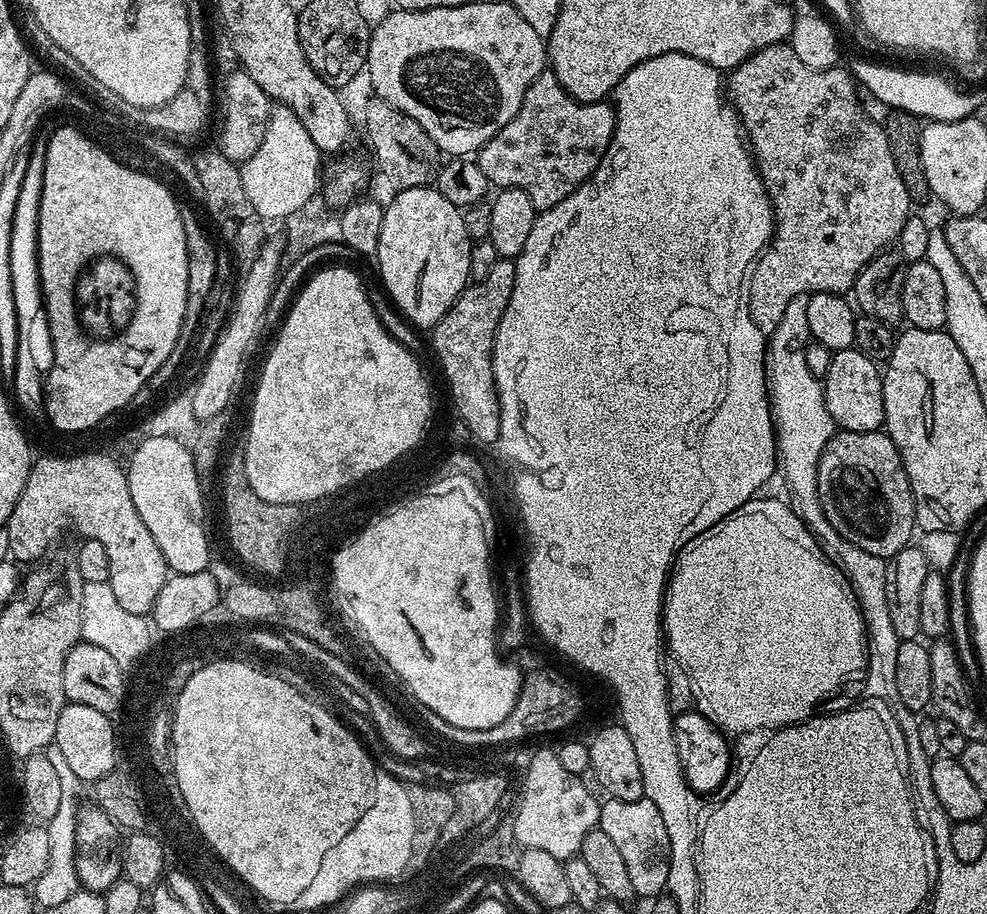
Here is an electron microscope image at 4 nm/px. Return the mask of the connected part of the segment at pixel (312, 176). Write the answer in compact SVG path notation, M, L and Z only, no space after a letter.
M276 106L271 109L271 116L265 126L264 136L257 152L242 164L245 187L256 210L264 213L265 218L294 215L312 200L316 192L316 183L321 183L320 160L322 153L314 146L314 138L306 132L291 109Z

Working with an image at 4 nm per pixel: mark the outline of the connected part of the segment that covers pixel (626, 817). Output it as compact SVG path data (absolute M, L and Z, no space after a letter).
M643 798L634 802L605 799L600 806L598 828L606 832L622 854L627 876L637 897L655 898L667 889L670 878L670 837L666 834L666 822L654 802Z

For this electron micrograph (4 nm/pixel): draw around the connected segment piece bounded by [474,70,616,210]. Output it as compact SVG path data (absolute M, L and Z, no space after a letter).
M545 70L534 78L534 82L530 82L530 90L526 90L526 98L518 114L514 114L514 118L510 118L510 122L506 122L506 126L502 126L502 130L498 130L498 134L494 134L494 138L490 138L490 142L475 153L474 159L482 174L486 174L489 185L497 189L526 190L537 210L553 208L562 202L562 198L574 194L574 190L578 190L578 186L582 186L592 177L594 170L598 170L615 129L616 109L611 103L578 102L564 89L562 82L558 82L552 71Z

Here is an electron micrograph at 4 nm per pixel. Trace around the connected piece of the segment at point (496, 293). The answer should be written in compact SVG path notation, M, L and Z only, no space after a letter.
M498 259L486 278L469 283L462 290L454 306L446 310L444 317L430 332L436 360L444 371L452 404L456 407L455 415L468 427L469 437L480 444L495 445L500 439L500 398L496 393L492 347L498 322L502 322L510 294L514 294L515 273L515 259Z

